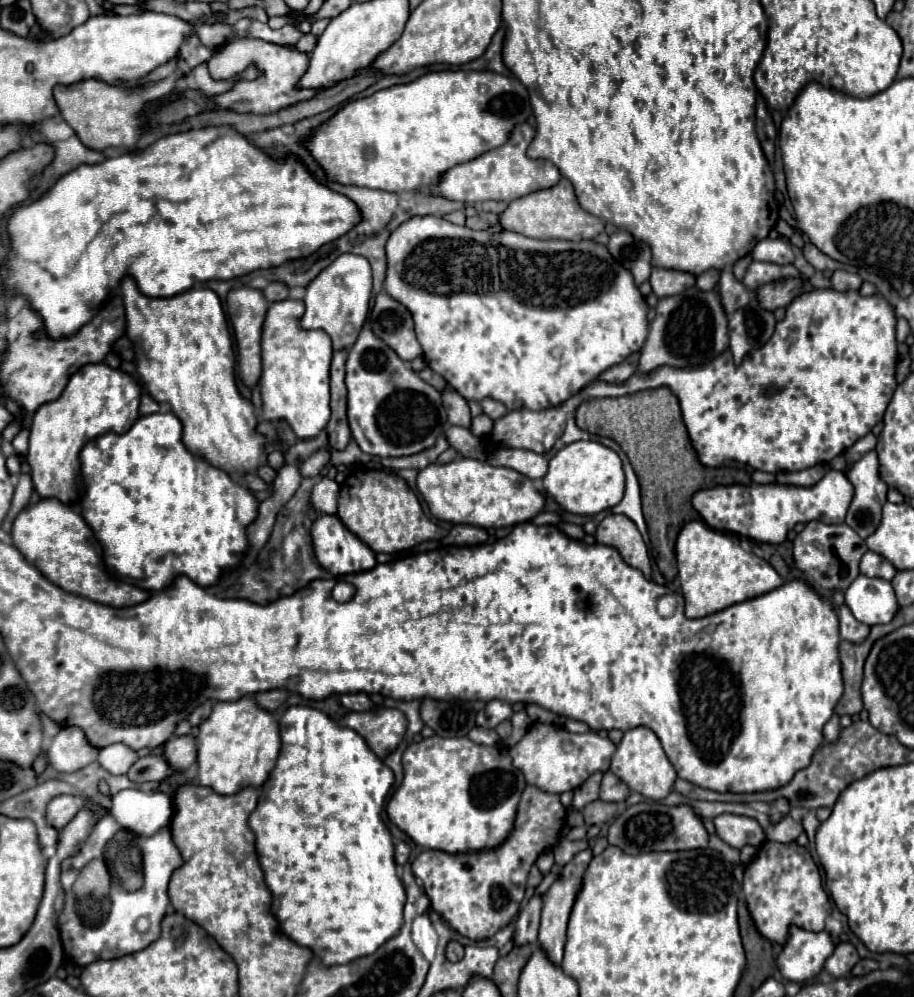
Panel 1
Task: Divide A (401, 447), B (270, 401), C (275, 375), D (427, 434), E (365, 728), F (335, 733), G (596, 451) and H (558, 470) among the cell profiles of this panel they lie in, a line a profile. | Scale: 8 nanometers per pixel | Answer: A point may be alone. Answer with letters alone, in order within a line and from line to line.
A D
B C
E
F
G H

